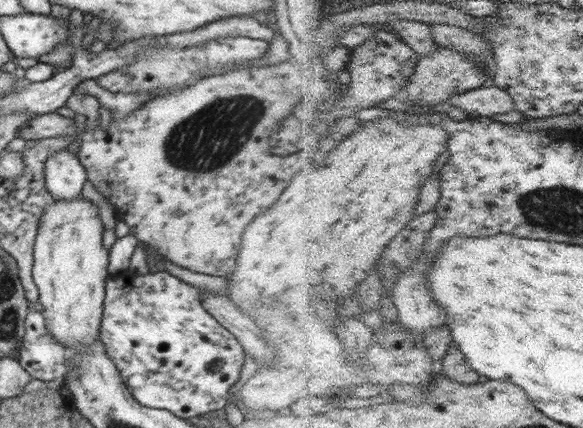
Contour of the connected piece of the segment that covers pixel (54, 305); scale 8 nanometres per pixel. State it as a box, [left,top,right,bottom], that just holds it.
[33,196,109,350]

